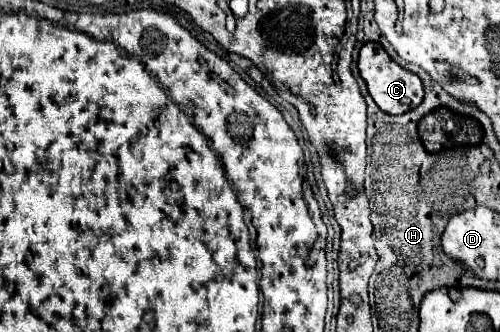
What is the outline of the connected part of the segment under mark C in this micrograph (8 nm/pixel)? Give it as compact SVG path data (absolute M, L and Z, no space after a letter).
M365 43L361 47L361 53L359 53L359 71L361 71L361 77L363 81L367 83L367 89L373 97L373 101L389 115L401 115L401 113L407 113L411 111L413 107L417 107L421 101L423 101L423 83L421 79L399 67L387 53L385 49L379 45L379 43Z

